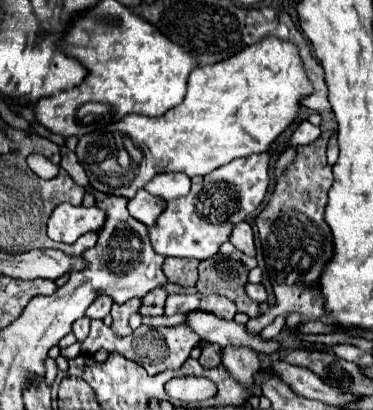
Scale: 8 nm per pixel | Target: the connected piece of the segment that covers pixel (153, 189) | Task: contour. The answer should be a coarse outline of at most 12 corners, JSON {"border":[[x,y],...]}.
{"border":[[162,172],[144,186],[146,192],[172,200],[190,192],[190,178]]}

